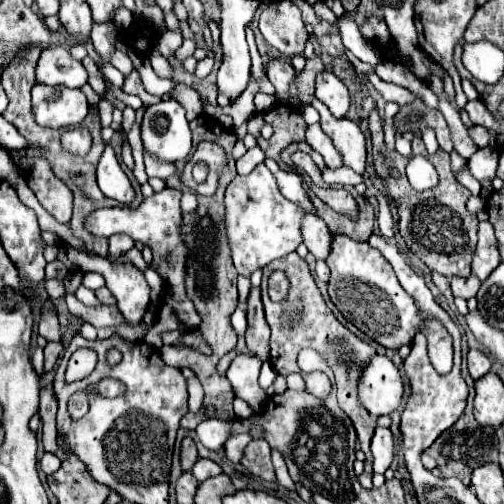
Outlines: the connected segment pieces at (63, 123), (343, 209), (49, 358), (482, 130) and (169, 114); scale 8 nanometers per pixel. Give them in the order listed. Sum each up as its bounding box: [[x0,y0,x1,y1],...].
[[32,85,88,129],[310,183,358,219],[44,343,62,373],[468,125,488,149],[142,99,192,163]]

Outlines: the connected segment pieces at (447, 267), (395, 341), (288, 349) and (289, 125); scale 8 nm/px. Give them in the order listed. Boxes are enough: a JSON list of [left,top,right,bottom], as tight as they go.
[[370,107,478,277],[326,235,452,373],[260,253,376,463],[248,103,306,169]]

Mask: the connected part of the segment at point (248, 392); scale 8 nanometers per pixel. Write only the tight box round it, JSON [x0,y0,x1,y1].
[226,355,264,409]

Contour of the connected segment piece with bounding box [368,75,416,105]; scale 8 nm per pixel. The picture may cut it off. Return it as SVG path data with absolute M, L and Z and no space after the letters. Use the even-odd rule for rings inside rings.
M368 75L368 79L370 79L372 85L384 95L386 101L394 101L394 103L398 103L398 105L410 105L410 103L416 99L408 89L398 87L398 85L392 85L392 83L386 83L386 81L382 81L378 75Z

